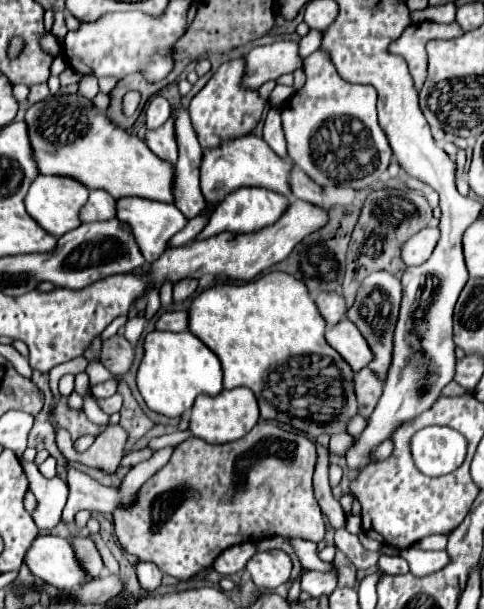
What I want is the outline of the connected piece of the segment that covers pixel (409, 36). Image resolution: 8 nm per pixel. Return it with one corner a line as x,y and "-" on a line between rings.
423,21
423,23
411,23
405,27
401,37
389,45
389,53
401,55
407,65
409,73
413,77
413,85
417,91
421,91
425,83
425,75
417,75
417,69
427,67
427,55
425,55
425,45
431,39
441,39
441,37
459,37
463,35
459,23
433,23
433,21

